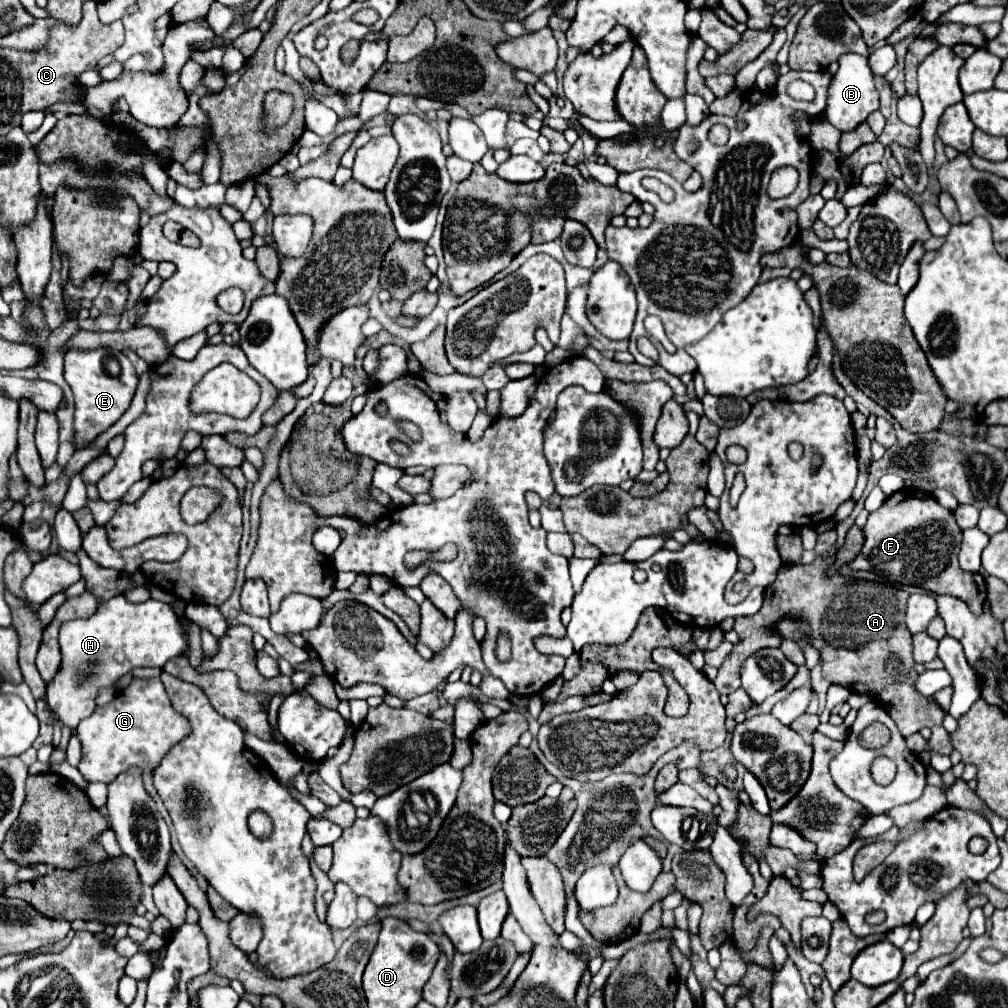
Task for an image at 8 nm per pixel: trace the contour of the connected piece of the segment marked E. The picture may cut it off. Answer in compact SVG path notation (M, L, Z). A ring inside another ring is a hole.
M104 346L96 350L80 350L70 348L64 354L64 380L70 384L78 408L78 416L74 416L74 428L76 448L82 448L86 442L92 442L100 432L104 432L108 426L112 426L130 406L132 396L138 386L138 374L132 366L132 362L118 350L108 350ZM110 362L120 364L120 374L112 376L108 370Z

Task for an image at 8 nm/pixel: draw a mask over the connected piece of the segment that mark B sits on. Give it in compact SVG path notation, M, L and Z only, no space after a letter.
M844 54L838 60L840 68L832 76L832 82L828 86L828 102L826 102L826 118L832 126L836 126L840 132L854 130L860 122L866 120L866 116L874 110L878 110L878 92L876 92L876 80L874 74L868 68L868 60L858 54Z

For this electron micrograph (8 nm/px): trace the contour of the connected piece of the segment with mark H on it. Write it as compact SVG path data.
M124 596L100 602L96 612L88 618L64 622L60 626L58 642L62 664L46 686L46 700L54 716L68 728L76 728L82 718L94 712L96 696L102 688L112 688L124 674L130 674L140 666L162 668L168 658L174 658L188 648L172 606L154 598L132 604Z

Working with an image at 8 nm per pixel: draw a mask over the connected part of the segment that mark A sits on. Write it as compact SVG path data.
M836 528L826 530L822 534L818 534L818 544L816 544L816 560L808 566L782 566L778 570L778 578L774 580L774 584L770 588L766 588L764 592L764 604L758 610L758 614L754 616L740 616L734 622L734 632L738 634L740 642L734 644L732 652L724 658L718 676L714 680L714 686L720 694L732 694L734 690L740 688L740 666L742 662L752 656L756 650L760 648L770 648L770 646L778 646L782 642L782 638L776 638L774 634L764 634L764 626L772 626L772 622L776 622L776 618L780 618L780 614L804 614L804 618L808 618L808 622L812 622L812 644L820 650L822 656L822 674L830 684L840 684L852 692L874 692L874 700L882 704L882 708L888 712L888 716L896 722L898 730L902 732L902 736L910 736L914 732L918 732L920 728L930 728L932 736L930 736L930 746L932 750L940 752L940 754L950 754L952 752L952 744L950 744L950 734L946 732L946 728L942 726L942 720L946 716L946 712L934 702L934 698L922 696L914 686L916 686L916 678L918 672L914 670L916 662L912 658L912 634L906 628L904 622L904 614L906 614L906 602L908 602L908 592L904 592L902 588L894 588L888 584L876 584L876 582L864 582L864 580L844 580L842 576L834 574L832 578L824 578L826 568L834 562L834 556L824 562L822 554L826 550L830 550L836 544Z

